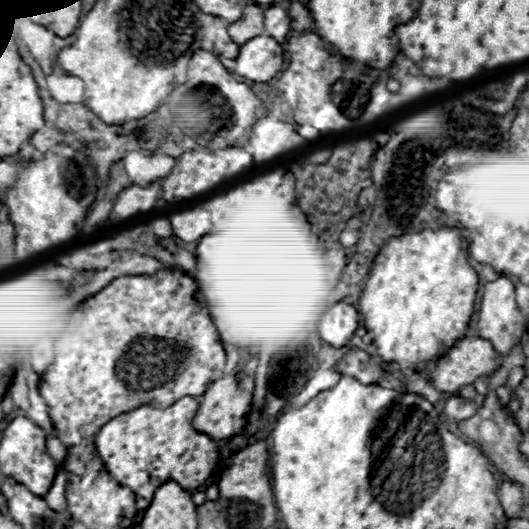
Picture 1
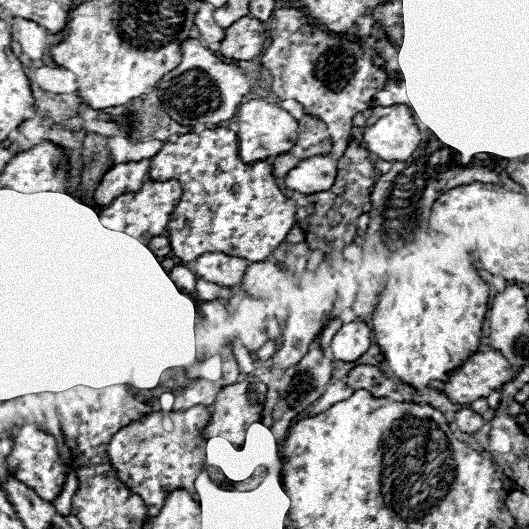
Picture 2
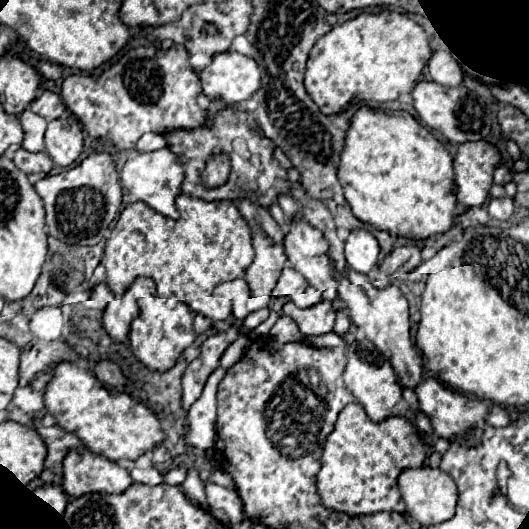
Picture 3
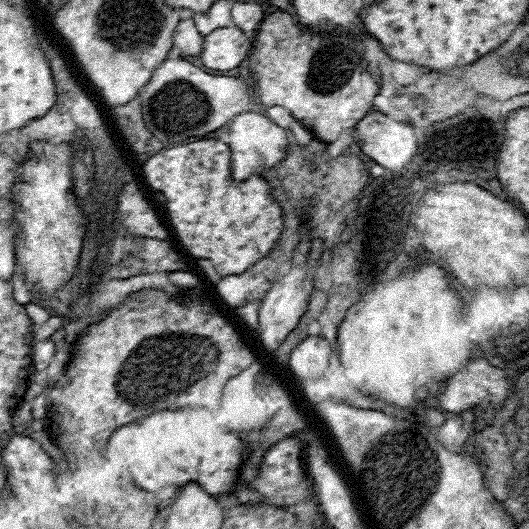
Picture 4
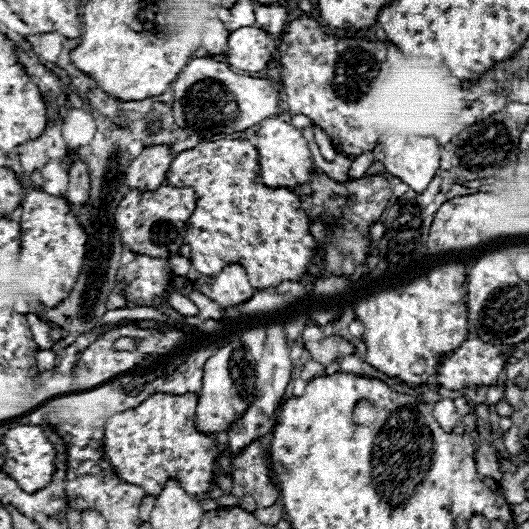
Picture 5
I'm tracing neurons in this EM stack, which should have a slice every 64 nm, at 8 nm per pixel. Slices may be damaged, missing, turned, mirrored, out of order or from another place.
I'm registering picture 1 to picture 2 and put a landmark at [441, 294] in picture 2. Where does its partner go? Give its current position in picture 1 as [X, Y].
[428, 280]

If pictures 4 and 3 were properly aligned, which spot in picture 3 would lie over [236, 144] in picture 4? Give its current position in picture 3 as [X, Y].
[145, 193]

